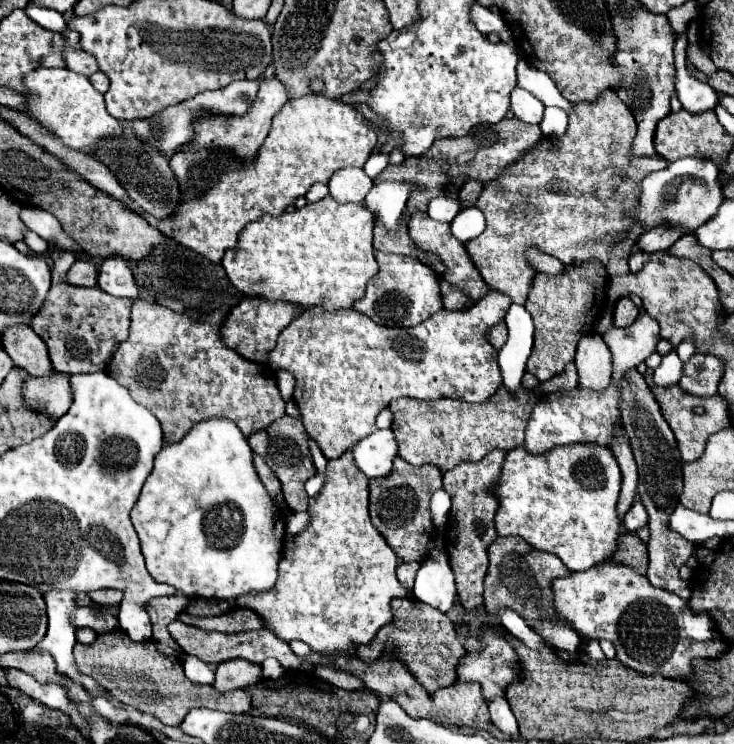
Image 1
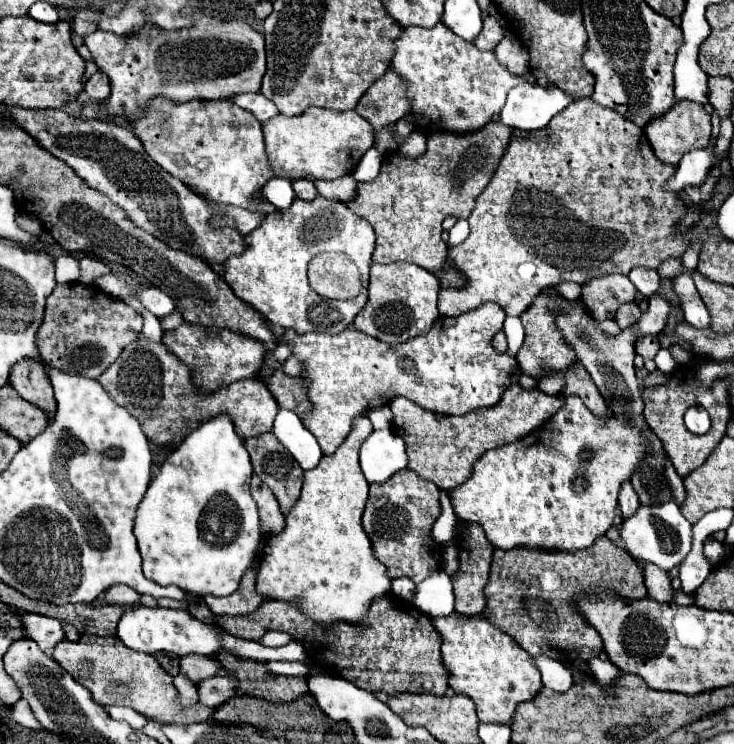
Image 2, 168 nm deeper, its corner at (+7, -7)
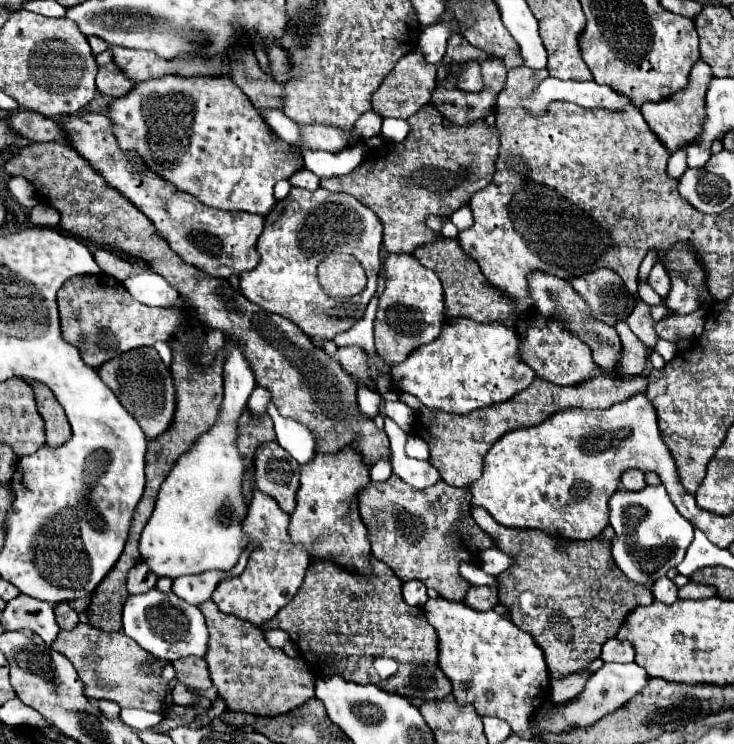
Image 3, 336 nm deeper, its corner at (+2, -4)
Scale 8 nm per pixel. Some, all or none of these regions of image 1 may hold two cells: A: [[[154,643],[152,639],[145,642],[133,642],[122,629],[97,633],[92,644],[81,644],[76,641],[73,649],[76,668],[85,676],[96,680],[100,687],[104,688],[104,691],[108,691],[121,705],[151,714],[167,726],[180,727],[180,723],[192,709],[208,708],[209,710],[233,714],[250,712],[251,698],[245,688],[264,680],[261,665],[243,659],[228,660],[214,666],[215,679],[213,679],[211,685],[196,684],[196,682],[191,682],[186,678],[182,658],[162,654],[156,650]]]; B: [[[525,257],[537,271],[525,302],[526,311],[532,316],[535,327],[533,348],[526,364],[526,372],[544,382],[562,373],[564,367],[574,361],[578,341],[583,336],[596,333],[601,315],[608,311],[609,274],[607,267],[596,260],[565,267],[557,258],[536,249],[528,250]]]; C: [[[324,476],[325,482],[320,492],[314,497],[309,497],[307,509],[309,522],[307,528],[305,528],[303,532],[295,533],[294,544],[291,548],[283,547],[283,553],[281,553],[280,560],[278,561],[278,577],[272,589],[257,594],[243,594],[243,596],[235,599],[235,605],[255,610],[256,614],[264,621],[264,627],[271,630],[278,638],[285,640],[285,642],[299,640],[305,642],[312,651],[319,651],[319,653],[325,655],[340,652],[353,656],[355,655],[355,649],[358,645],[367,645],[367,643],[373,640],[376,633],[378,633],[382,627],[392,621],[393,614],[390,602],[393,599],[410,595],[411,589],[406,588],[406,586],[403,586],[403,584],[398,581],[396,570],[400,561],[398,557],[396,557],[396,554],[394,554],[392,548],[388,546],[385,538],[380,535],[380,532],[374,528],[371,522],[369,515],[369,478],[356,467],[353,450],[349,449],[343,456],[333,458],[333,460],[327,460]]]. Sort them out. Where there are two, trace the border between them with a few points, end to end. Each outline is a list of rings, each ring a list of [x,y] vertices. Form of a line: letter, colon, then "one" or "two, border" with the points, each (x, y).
A: two, border (211, 685), (222, 692), (238, 688), (244, 689)
B: two, border (566, 267), (562, 272), (556, 274), (537, 273)
C: one

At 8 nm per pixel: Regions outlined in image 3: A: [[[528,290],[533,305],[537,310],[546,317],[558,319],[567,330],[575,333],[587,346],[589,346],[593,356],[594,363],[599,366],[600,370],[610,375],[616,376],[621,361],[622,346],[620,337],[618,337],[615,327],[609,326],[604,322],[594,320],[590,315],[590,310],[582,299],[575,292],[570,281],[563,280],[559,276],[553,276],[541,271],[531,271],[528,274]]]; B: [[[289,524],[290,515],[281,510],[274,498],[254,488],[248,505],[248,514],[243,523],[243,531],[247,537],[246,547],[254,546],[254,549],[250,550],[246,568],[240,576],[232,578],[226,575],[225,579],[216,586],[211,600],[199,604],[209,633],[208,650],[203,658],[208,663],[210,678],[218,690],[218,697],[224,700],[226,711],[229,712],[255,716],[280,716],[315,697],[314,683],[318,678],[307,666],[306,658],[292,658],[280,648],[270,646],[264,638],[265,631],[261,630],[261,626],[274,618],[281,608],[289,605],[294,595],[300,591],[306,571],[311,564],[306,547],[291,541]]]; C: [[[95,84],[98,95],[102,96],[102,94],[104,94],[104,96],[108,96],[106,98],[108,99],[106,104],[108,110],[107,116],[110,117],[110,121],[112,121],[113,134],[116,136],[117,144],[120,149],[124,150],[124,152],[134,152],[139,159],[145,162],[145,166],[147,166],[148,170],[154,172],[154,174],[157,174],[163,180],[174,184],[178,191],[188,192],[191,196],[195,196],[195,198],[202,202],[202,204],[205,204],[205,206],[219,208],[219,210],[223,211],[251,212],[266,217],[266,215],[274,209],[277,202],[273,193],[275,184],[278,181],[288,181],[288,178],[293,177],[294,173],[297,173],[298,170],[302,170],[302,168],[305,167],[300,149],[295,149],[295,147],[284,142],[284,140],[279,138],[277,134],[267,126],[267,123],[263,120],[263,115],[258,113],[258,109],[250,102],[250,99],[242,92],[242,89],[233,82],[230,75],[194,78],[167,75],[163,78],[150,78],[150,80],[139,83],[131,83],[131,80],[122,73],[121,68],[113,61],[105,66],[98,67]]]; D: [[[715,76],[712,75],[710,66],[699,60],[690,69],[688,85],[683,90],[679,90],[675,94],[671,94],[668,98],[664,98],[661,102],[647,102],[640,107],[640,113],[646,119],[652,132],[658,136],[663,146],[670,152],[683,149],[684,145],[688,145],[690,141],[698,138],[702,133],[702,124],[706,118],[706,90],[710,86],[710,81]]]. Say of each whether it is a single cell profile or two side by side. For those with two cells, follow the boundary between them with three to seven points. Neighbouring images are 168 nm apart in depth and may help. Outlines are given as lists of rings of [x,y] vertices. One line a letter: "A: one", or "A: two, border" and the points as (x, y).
A: one
B: two, border (211, 600), (222, 611), (250, 621), (260, 627)
C: two, border (135, 83), (122, 96), (108, 100)
D: one

